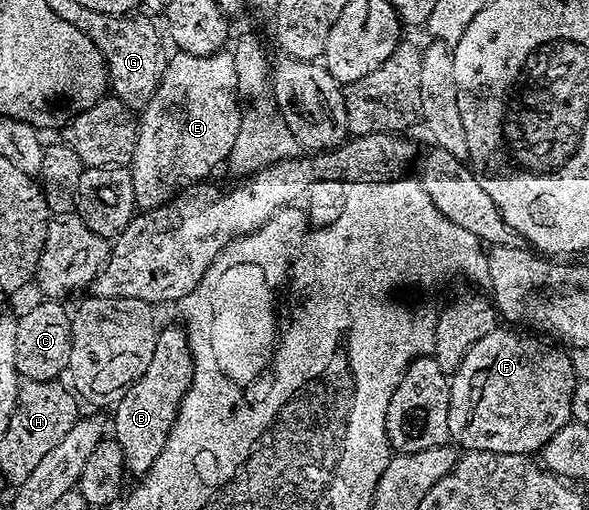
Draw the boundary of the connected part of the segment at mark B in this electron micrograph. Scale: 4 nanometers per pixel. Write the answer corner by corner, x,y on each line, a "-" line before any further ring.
162,326
157,332
157,344
155,345
155,357
151,357
151,365
147,365
147,373
123,393
123,397
112,408
111,435
121,444
123,457
125,458
125,470
130,476
143,477
155,465
155,457
163,453
163,445
167,445
169,434
175,425
175,417
181,412
181,399
187,393
187,389
193,380
193,358
189,352
189,338
185,335
184,326

